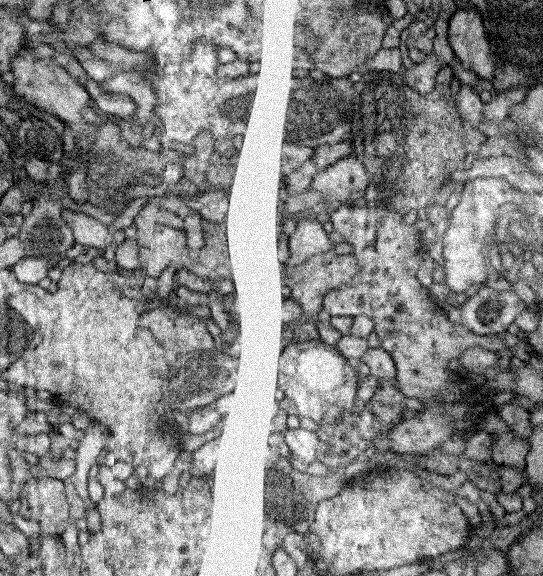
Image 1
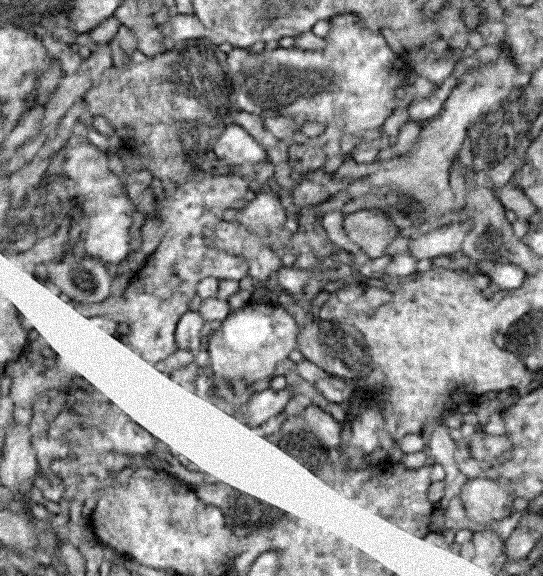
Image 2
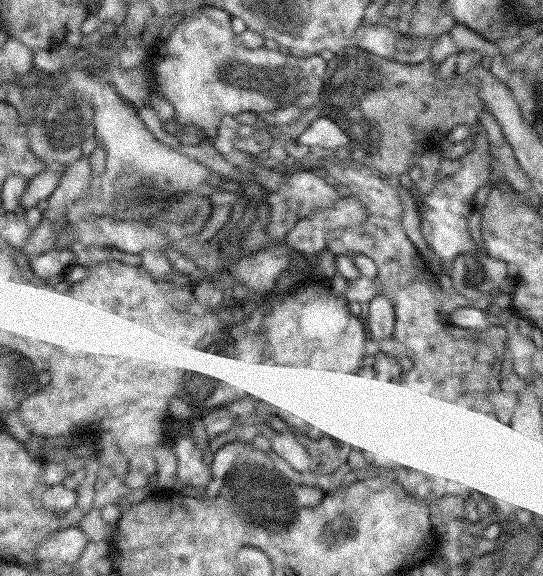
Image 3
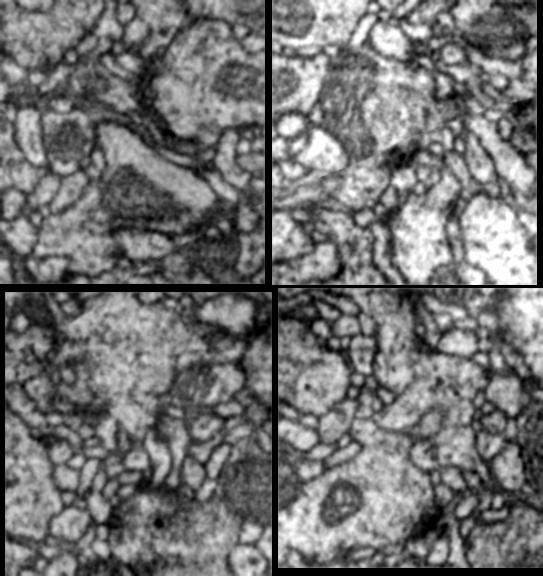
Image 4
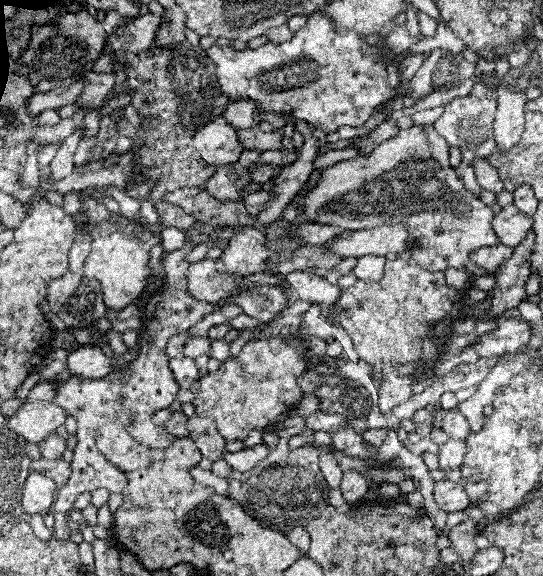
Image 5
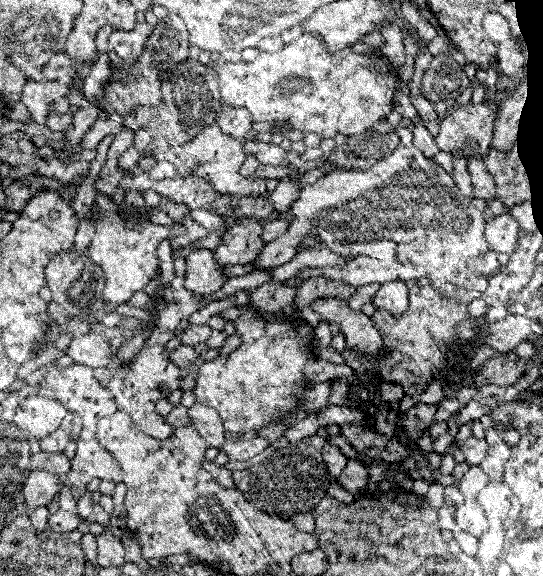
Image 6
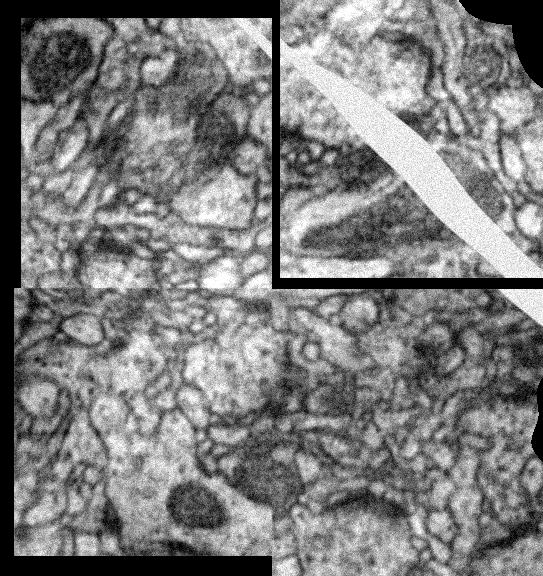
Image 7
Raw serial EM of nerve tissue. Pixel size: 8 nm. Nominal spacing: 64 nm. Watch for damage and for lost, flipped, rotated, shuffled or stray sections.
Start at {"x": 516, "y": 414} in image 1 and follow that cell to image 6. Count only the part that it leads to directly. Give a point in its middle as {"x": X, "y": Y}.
{"x": 55, "y": 445}

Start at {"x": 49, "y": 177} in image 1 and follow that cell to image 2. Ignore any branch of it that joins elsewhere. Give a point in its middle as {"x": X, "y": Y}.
{"x": 506, "y": 171}

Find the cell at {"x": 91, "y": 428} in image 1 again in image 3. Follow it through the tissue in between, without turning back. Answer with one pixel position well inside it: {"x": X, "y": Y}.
{"x": 112, "y": 491}

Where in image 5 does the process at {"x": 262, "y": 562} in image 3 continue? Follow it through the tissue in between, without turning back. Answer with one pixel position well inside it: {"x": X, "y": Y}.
{"x": 306, "y": 573}

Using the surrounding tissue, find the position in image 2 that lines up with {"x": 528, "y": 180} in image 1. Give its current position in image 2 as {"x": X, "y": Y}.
{"x": 39, "y": 147}

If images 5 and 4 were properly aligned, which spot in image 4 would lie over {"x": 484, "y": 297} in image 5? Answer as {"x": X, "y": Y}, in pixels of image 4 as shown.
{"x": 64, "y": 313}

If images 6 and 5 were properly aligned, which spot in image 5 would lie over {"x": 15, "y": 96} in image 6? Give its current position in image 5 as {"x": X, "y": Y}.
{"x": 12, "y": 107}

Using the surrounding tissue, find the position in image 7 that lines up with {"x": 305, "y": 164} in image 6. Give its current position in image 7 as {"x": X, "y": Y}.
{"x": 307, "y": 179}

